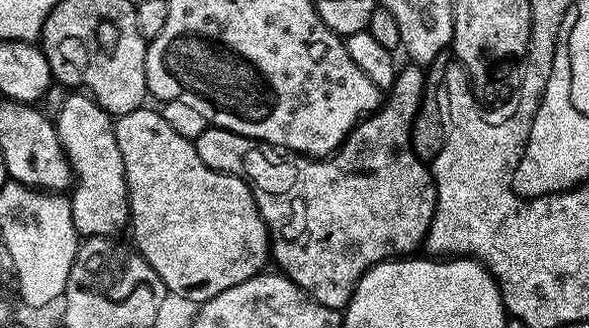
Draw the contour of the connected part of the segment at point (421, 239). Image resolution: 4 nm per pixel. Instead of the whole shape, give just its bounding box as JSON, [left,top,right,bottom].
[194,64,435,311]

